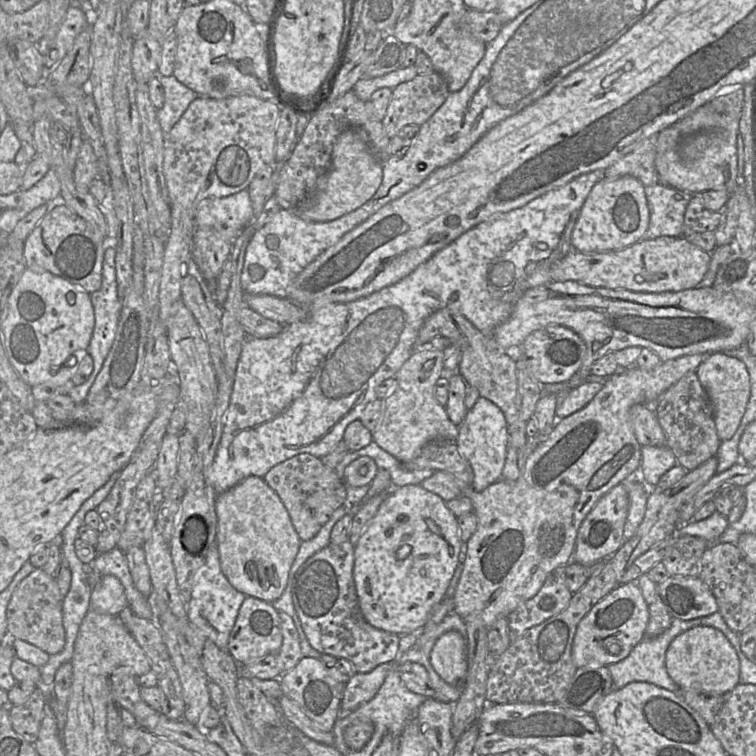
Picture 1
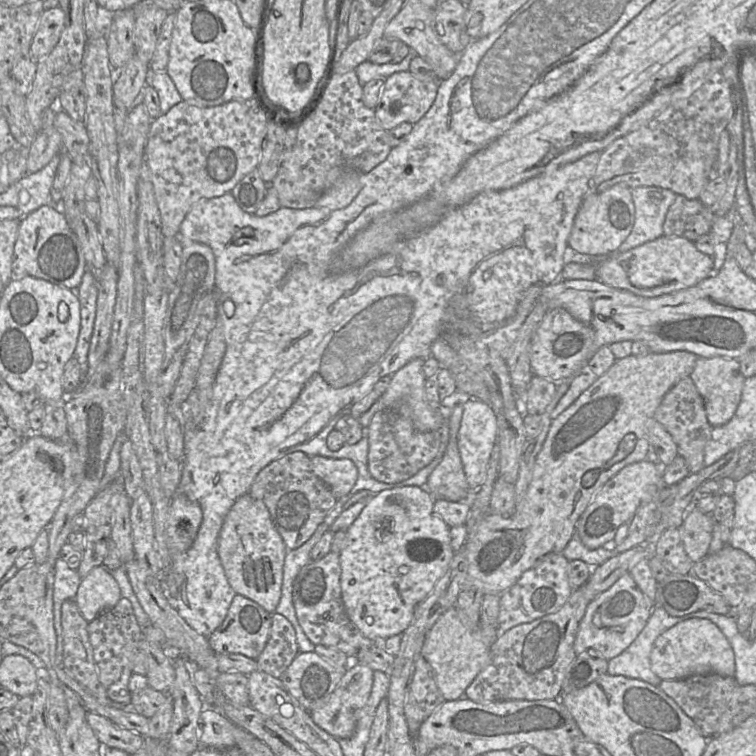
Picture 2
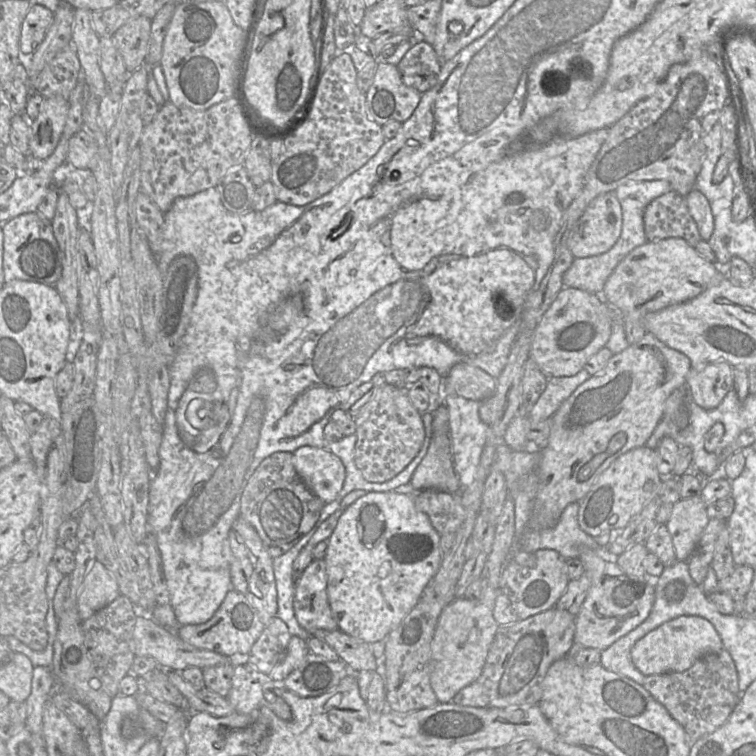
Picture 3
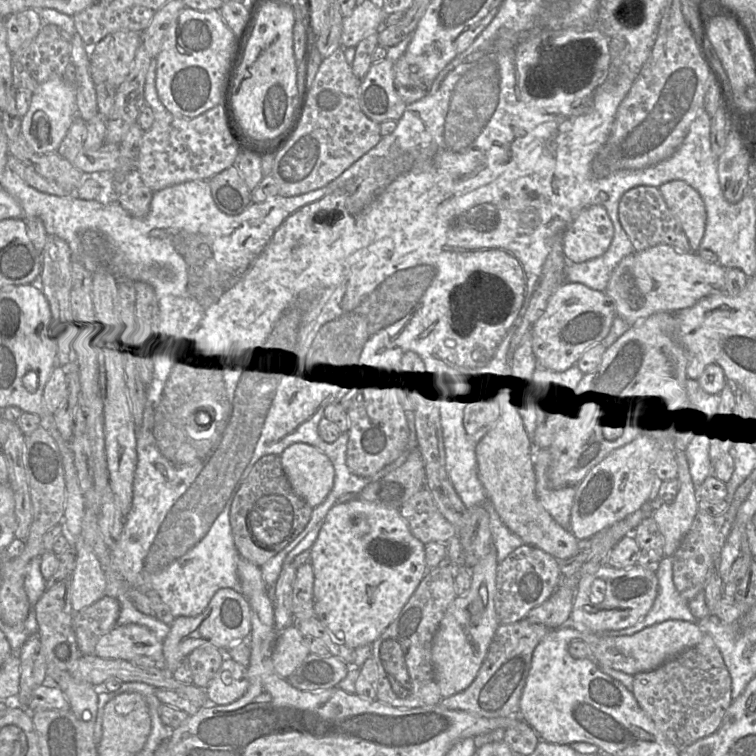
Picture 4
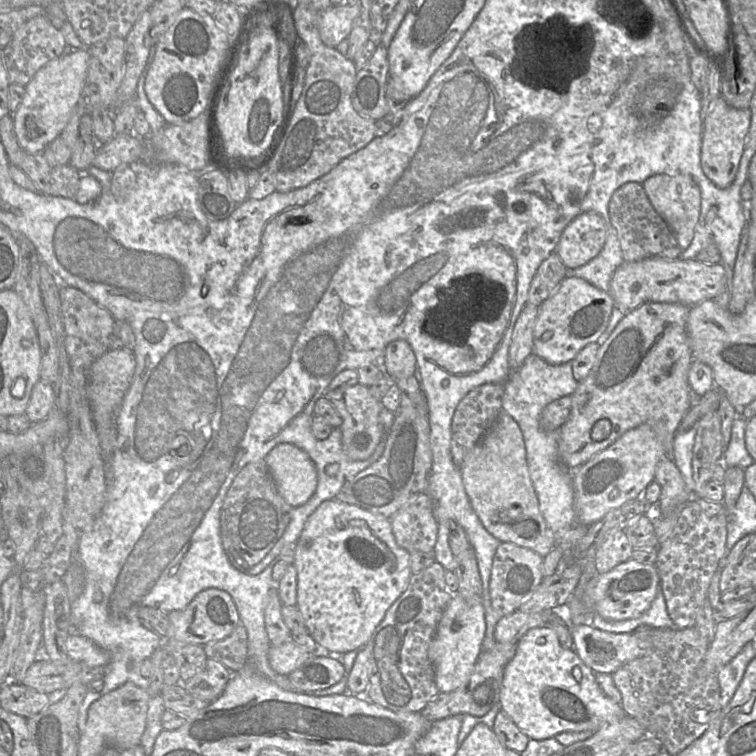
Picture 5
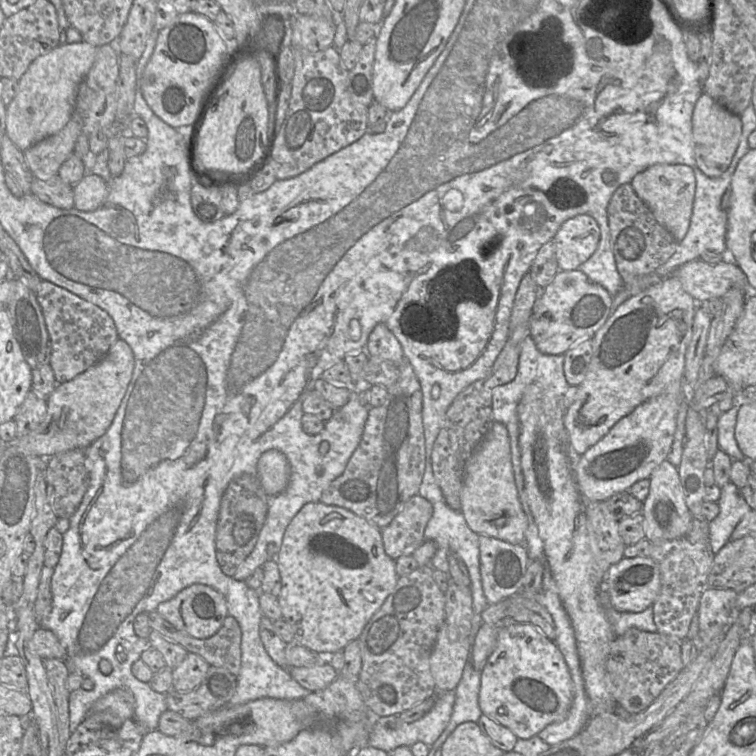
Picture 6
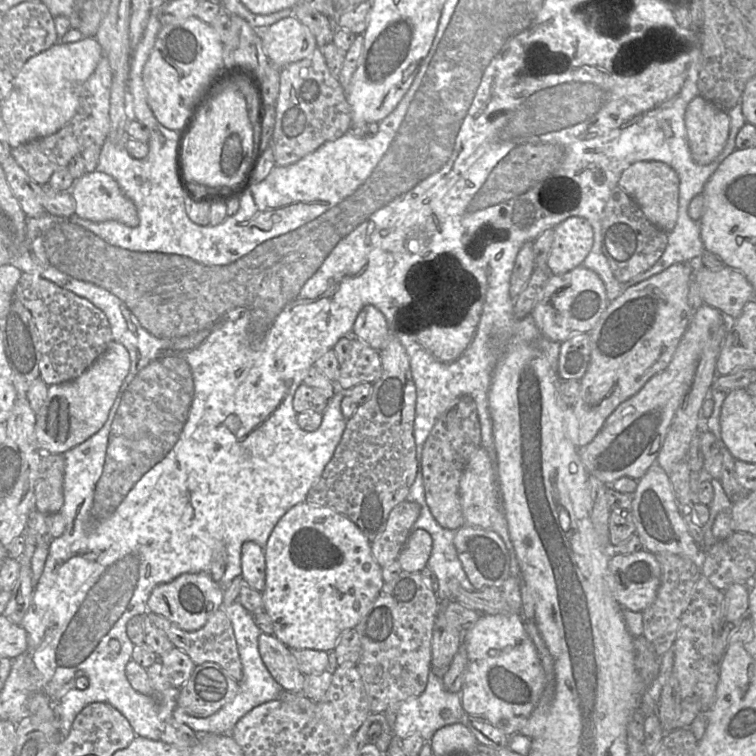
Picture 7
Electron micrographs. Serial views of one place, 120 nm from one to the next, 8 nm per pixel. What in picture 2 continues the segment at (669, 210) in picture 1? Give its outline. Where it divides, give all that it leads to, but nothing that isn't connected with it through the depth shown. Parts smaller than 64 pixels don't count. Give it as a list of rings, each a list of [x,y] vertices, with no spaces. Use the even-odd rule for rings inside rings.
[[[656,186],[632,188],[634,223],[616,252],[628,251],[663,236],[665,216],[676,195],[669,189]]]

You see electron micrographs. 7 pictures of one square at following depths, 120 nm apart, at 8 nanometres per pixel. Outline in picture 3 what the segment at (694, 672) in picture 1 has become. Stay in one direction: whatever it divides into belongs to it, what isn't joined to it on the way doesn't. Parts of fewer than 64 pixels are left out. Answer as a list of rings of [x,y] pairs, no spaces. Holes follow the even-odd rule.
[[[681,616],[672,619],[652,630],[631,649],[634,666],[644,675],[683,672],[706,654],[725,650],[714,626],[705,618]]]

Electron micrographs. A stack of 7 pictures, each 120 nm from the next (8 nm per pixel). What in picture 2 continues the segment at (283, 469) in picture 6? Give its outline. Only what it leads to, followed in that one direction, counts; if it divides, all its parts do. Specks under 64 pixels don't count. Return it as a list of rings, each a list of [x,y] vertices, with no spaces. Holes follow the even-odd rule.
[[[312,456],[311,465],[337,499],[346,495],[357,481],[358,470],[352,460]]]

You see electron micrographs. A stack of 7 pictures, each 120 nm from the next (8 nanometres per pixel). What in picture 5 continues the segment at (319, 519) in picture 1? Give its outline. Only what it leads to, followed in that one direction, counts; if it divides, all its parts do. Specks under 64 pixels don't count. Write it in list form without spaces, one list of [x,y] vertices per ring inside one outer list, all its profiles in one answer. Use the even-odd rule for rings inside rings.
[[[264,460],[246,465],[230,485],[220,514],[221,542],[231,565],[246,573],[258,564],[282,538],[292,509],[279,494]]]

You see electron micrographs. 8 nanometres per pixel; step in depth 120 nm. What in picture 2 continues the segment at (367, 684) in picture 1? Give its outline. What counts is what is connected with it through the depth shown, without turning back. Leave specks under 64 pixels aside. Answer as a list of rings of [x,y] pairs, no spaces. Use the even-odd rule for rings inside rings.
[[[350,663],[326,702],[309,712],[314,723],[336,739],[350,738],[356,728],[356,712],[366,704],[371,694],[373,674],[374,671],[365,665]]]

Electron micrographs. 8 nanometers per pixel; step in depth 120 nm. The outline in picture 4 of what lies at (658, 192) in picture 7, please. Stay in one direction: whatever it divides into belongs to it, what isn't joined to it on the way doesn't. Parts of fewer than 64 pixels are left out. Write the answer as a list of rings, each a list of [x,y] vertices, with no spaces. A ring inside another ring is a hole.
[[[681,180],[666,182],[658,189],[668,208],[680,222],[691,251],[696,251],[706,226],[706,210],[701,196]]]

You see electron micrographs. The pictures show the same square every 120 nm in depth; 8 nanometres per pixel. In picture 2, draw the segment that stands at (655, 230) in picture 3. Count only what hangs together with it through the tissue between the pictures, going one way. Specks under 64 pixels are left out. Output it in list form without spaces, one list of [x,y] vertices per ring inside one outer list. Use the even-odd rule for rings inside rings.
[[[676,195],[663,223],[663,236],[677,236],[692,242],[708,234],[714,220],[713,211],[698,199]]]

